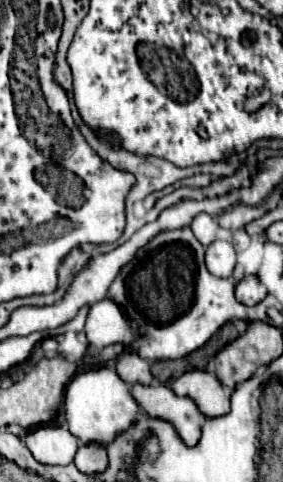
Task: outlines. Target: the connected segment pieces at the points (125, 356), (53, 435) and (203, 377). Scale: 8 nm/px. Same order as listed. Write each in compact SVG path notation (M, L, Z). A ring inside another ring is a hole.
M125 351L119 355L117 373L127 383L141 383L141 385L153 383L153 375L147 359L139 357L135 351Z
M39 425L25 437L33 457L45 465L69 465L81 441L61 425Z
M191 369L171 381L177 395L187 395L195 401L205 417L219 417L229 411L229 393L219 379L207 369Z

